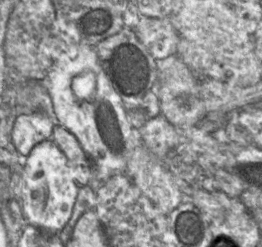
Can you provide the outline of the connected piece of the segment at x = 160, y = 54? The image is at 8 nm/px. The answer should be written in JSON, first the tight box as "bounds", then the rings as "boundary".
{"bounds":[134,16,179,61],"boundary":[[[140,16],[134,30],[139,40],[157,61],[176,55],[179,36],[169,17]]]}

